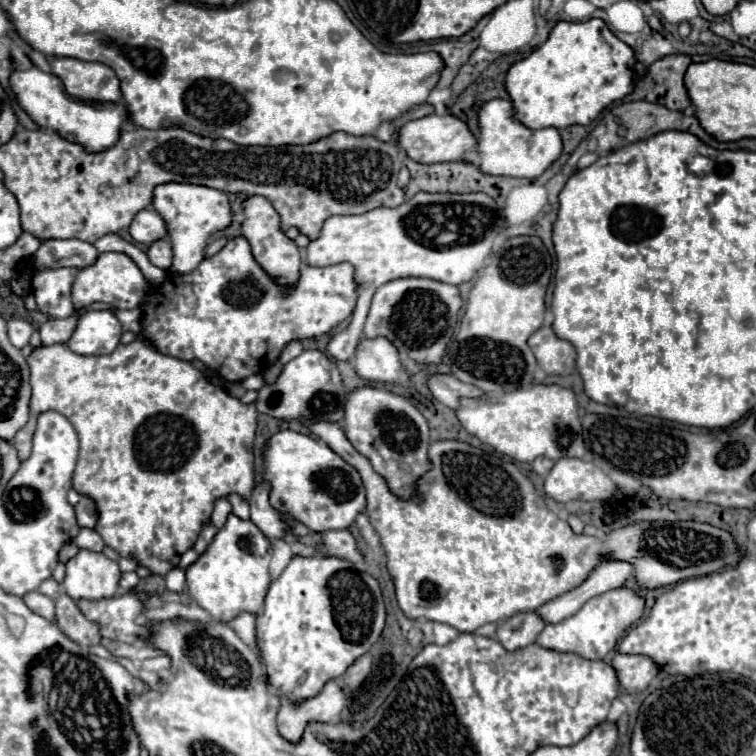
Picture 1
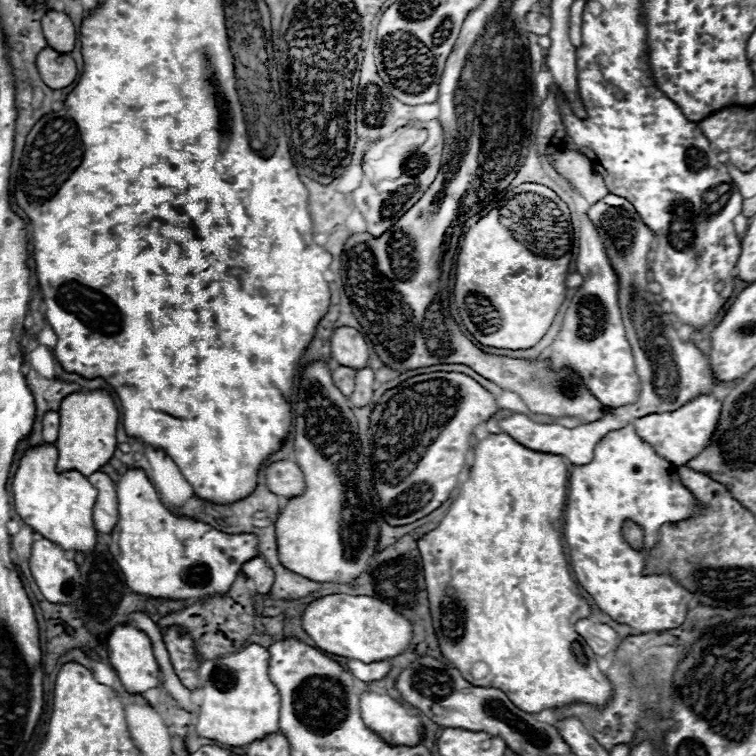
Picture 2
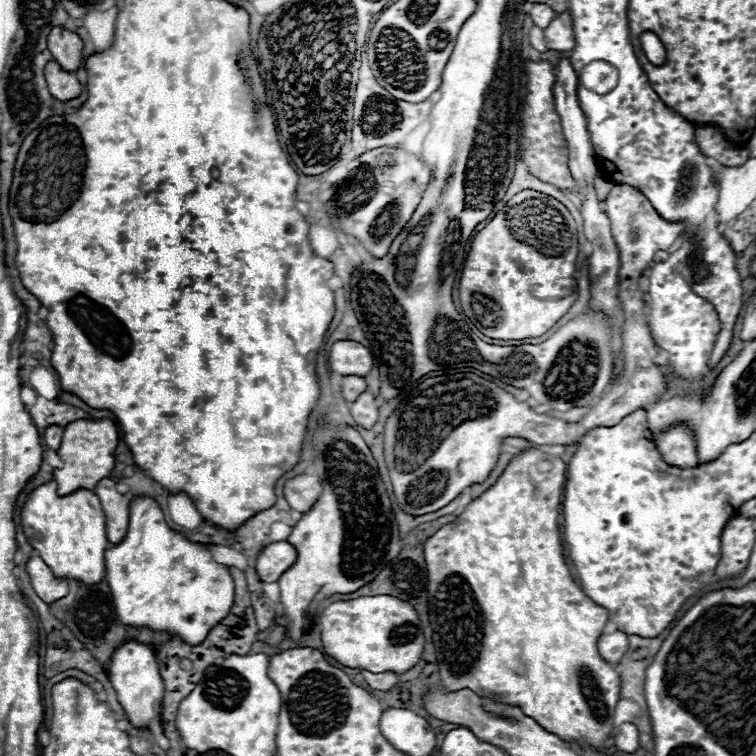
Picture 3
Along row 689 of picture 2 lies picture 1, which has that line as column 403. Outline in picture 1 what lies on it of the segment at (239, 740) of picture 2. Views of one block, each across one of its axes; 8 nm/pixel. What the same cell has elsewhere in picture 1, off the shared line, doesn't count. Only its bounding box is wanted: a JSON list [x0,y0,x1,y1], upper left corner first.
[306,192,504,360]

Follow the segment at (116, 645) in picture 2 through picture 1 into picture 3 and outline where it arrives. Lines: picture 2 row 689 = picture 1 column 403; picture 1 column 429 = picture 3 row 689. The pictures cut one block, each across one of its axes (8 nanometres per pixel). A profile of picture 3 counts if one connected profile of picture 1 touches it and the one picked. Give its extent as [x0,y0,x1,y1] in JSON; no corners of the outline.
[108,640,164,726]

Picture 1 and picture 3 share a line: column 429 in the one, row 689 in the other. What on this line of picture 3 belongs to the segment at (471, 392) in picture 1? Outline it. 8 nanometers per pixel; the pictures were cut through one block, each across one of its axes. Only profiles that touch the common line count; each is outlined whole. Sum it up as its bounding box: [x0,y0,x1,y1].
[362,670,398,690]

